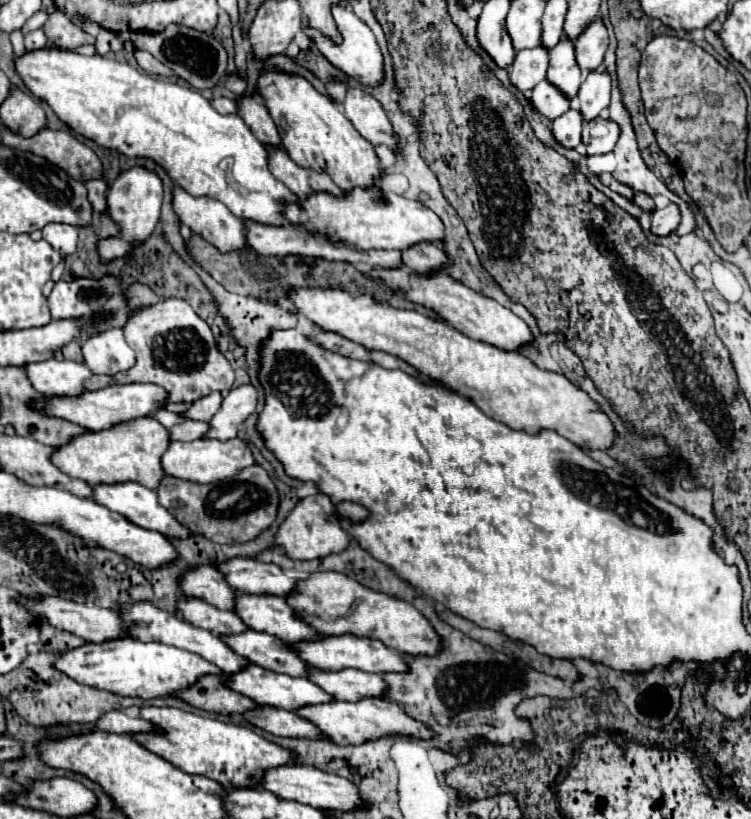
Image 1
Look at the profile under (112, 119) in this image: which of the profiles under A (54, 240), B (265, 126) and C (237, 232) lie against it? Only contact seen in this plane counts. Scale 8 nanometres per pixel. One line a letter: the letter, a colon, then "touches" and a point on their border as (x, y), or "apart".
A: apart
B: touches (251, 131)
C: touches (215, 199)

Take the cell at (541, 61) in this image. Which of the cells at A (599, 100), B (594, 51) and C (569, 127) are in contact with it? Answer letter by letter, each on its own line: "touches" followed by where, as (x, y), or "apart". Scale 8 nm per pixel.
A: apart
B: apart
C: apart

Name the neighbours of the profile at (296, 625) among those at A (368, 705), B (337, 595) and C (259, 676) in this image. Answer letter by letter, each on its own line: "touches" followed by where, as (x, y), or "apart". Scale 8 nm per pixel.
A: apart
B: touches (301, 617)
C: apart

